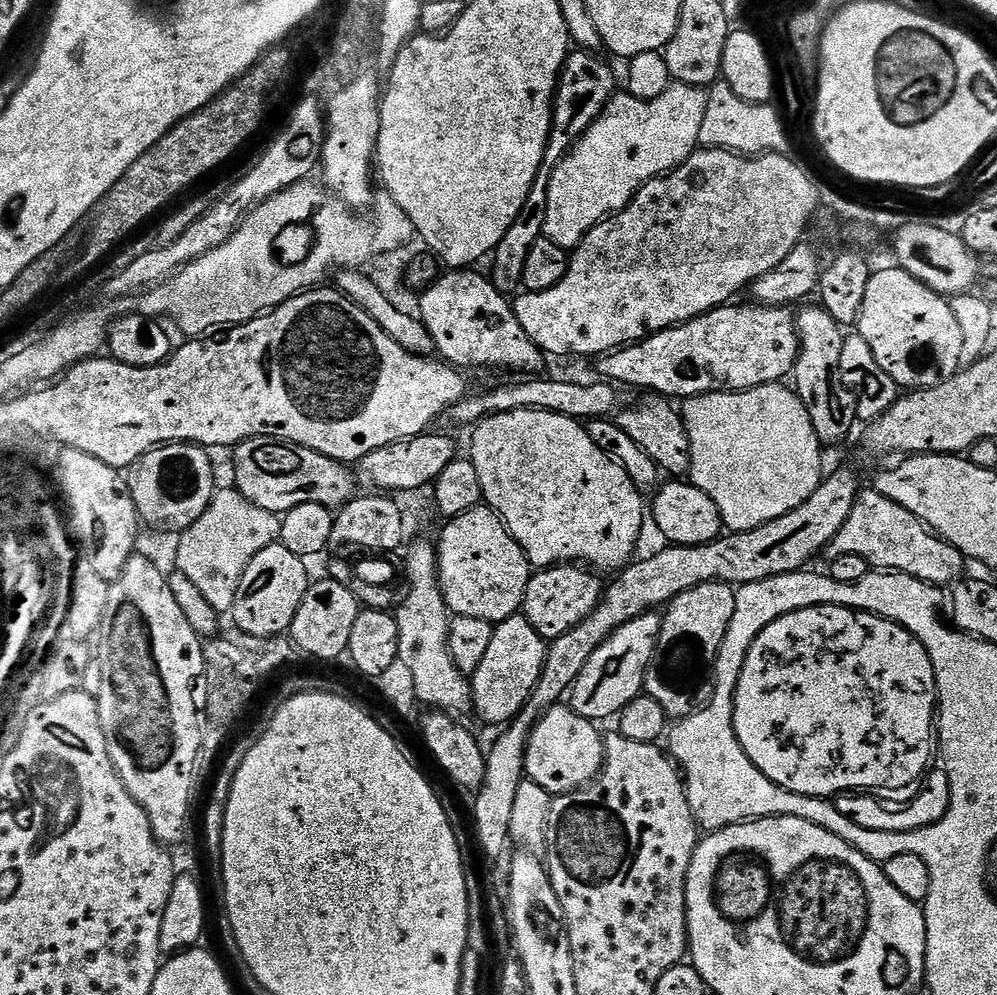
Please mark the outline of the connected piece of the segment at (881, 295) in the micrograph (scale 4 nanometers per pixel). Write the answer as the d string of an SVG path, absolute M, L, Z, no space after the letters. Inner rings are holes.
M898 266L873 271L870 282L866 286L866 298L862 302L858 335L866 338L870 350L874 350L874 358L878 358L878 366L894 378L897 386L904 390L933 388L942 381L954 378L962 365L962 330L954 319L951 303L939 292L926 287L918 278L909 272L903 272Z

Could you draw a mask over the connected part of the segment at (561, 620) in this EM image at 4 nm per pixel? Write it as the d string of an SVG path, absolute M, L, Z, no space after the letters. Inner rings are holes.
M558 564L554 568L537 571L529 575L522 614L545 642L557 640L562 634L574 630L578 622L596 609L602 595L599 578L595 571L576 564Z

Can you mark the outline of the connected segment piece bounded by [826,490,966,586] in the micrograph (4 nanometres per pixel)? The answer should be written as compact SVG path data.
M875 490L857 495L850 518L829 542L826 552L829 557L858 554L873 569L901 572L933 586L951 586L965 575L966 558L953 544L936 535L910 510Z

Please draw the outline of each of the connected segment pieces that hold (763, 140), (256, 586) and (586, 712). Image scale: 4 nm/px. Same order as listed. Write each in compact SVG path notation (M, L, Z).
M723 82L711 85L707 93L706 114L702 117L702 130L698 130L700 148L725 148L727 152L739 152L742 156L751 157L789 151L786 130L778 123L778 114L774 114L771 103L746 102Z
M279 542L266 546L246 566L246 574L242 574L242 582L238 586L238 594L234 598L234 606L230 613L235 627L252 636L283 636L294 622L294 614L298 614L298 606L302 606L302 598L310 587L308 568L298 554L290 554L286 546Z
M655 611L643 612L637 620L626 622L618 630L614 630L594 654L582 666L578 678L570 689L570 707L582 718L593 722L619 717L620 712L634 698L644 692L646 670L650 666L650 658L656 649L660 633L661 617Z

